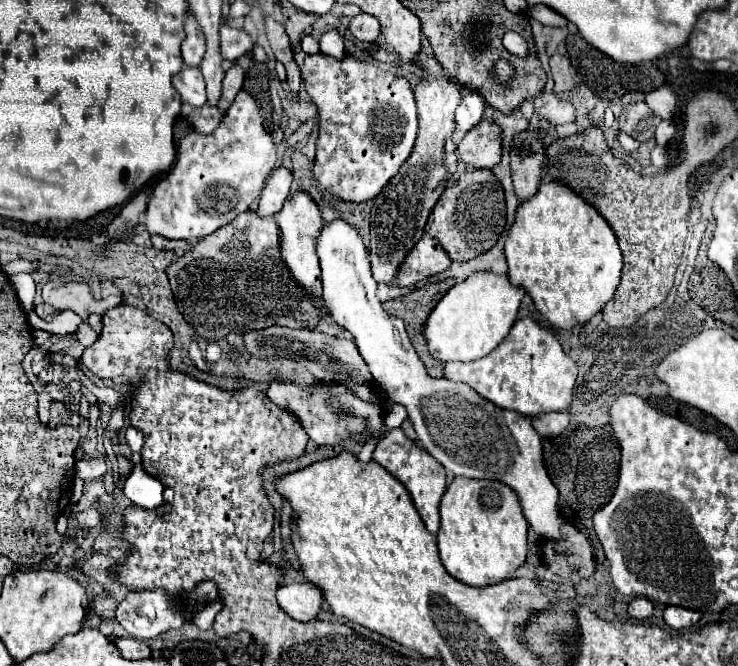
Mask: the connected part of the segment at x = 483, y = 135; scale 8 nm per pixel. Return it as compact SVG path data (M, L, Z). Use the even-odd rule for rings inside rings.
M479 121L457 145L461 161L473 169L491 169L501 161L503 137L495 121Z

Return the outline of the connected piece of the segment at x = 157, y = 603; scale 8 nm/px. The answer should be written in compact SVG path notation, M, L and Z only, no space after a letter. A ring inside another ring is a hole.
M133 591L115 611L115 619L135 639L151 639L165 631L179 629L185 615L165 591Z

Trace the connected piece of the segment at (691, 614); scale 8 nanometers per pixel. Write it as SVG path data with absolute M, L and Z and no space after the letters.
M669 605L663 611L663 619L673 629L689 629L691 625L695 625L701 619L701 613L699 611L693 611L693 609Z

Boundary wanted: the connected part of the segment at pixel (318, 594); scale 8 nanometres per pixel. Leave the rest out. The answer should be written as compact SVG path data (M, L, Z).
M313 583L281 585L277 591L279 605L297 621L317 619L323 605L323 591Z

